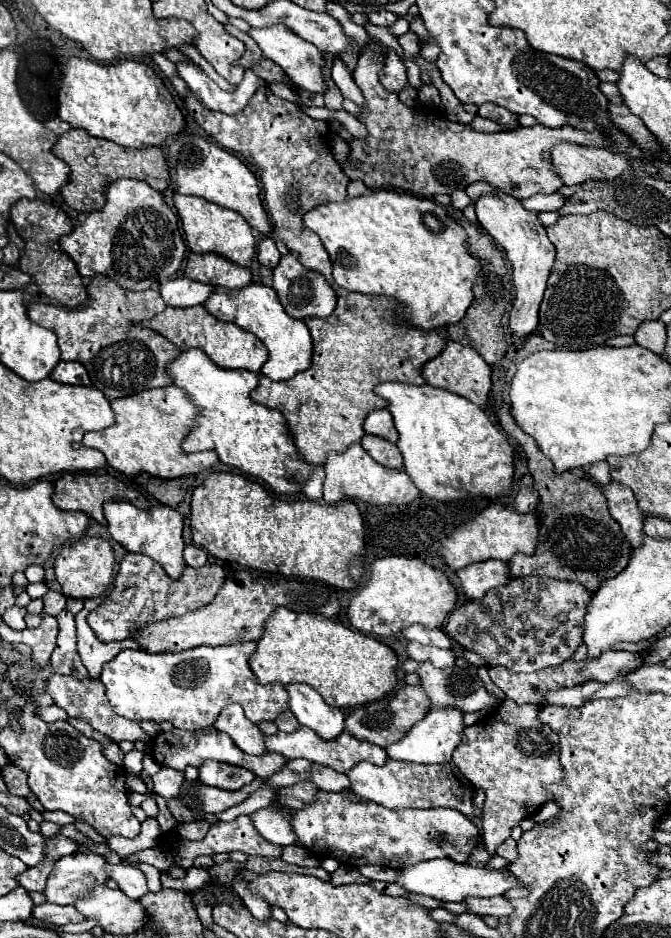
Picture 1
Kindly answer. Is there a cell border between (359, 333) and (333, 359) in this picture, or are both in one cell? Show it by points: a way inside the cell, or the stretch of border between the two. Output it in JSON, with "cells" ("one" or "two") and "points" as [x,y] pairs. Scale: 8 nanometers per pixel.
{"cells":"one","points":[[345,348]]}

